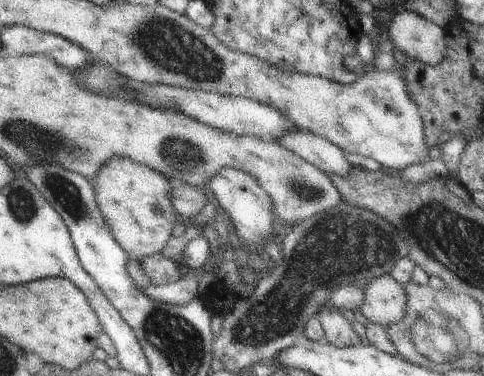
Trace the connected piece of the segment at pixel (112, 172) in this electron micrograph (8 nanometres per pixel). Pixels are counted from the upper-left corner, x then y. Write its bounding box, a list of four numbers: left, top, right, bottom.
[95,156,180,260]

